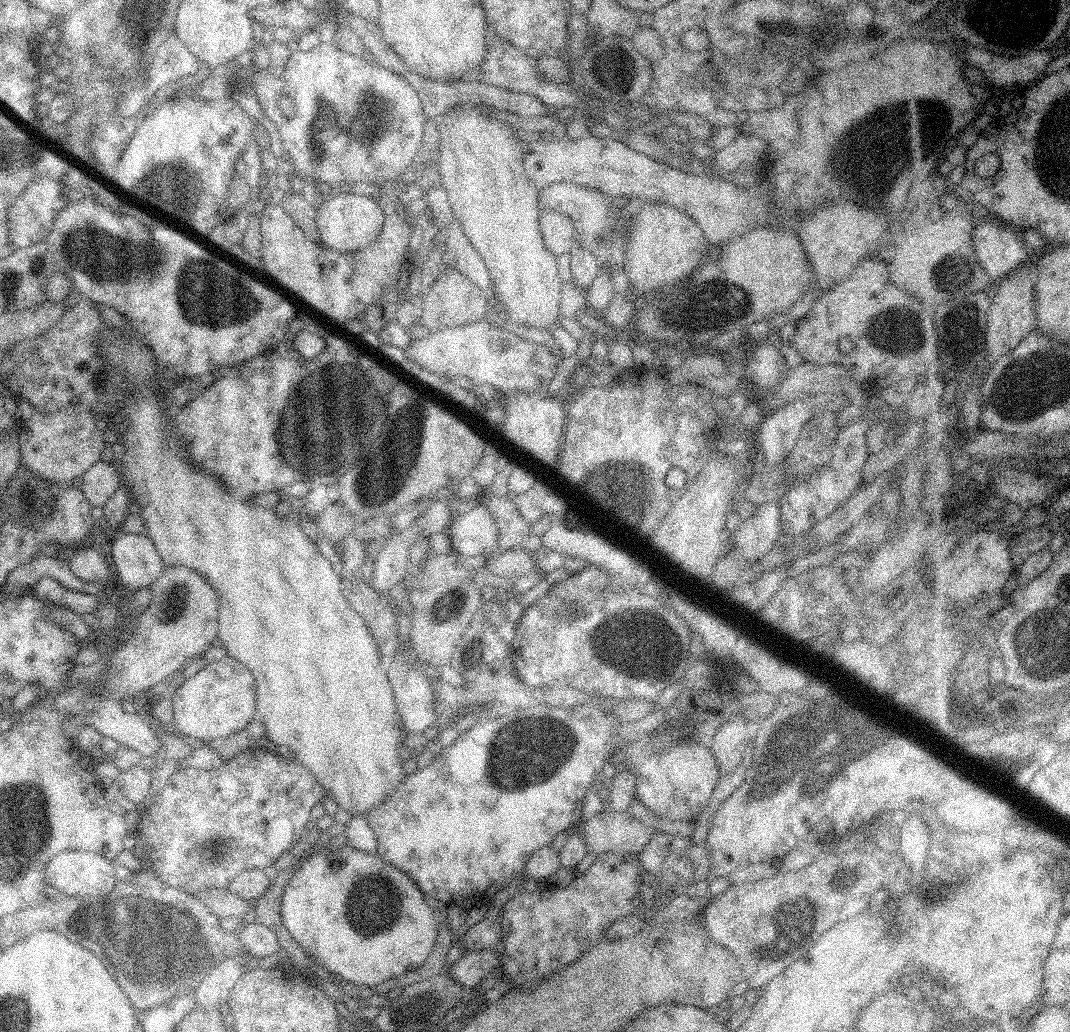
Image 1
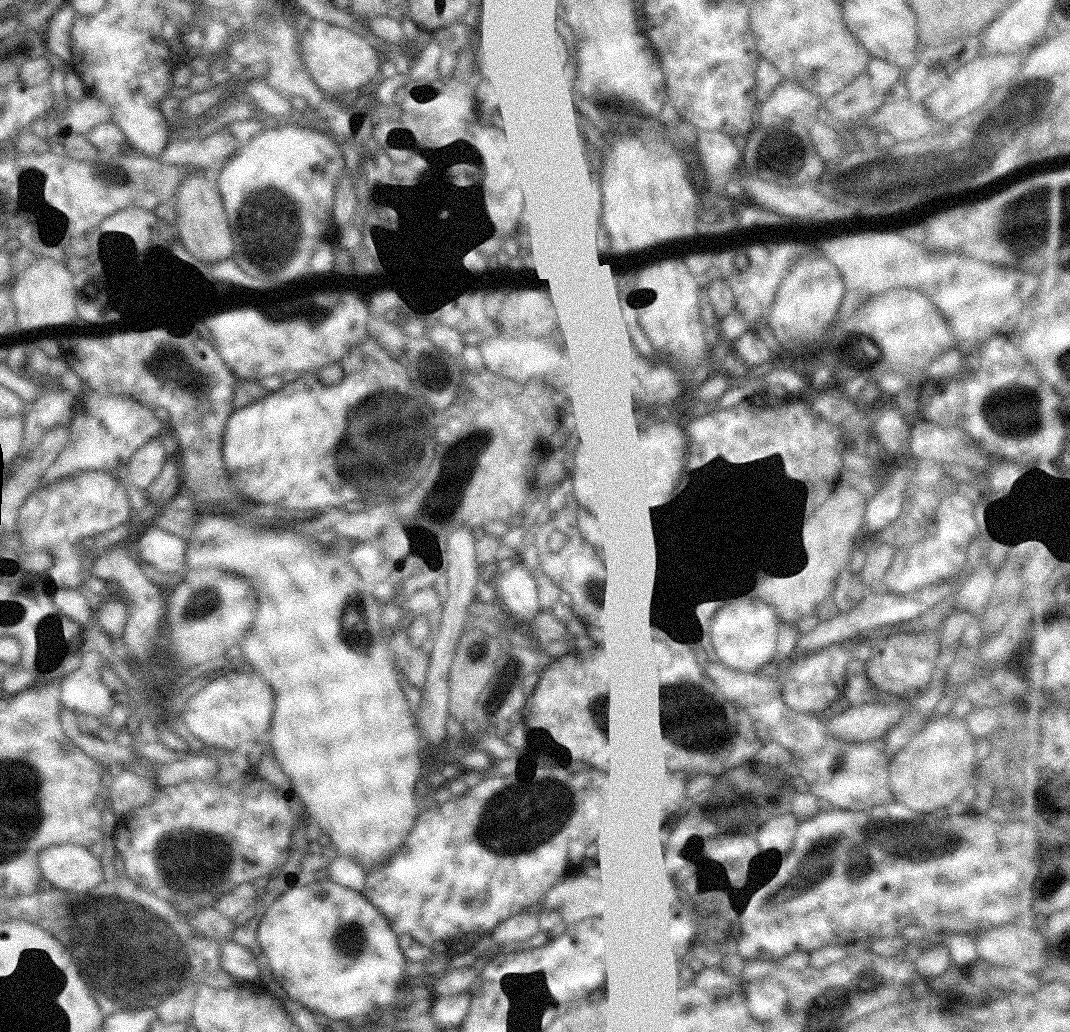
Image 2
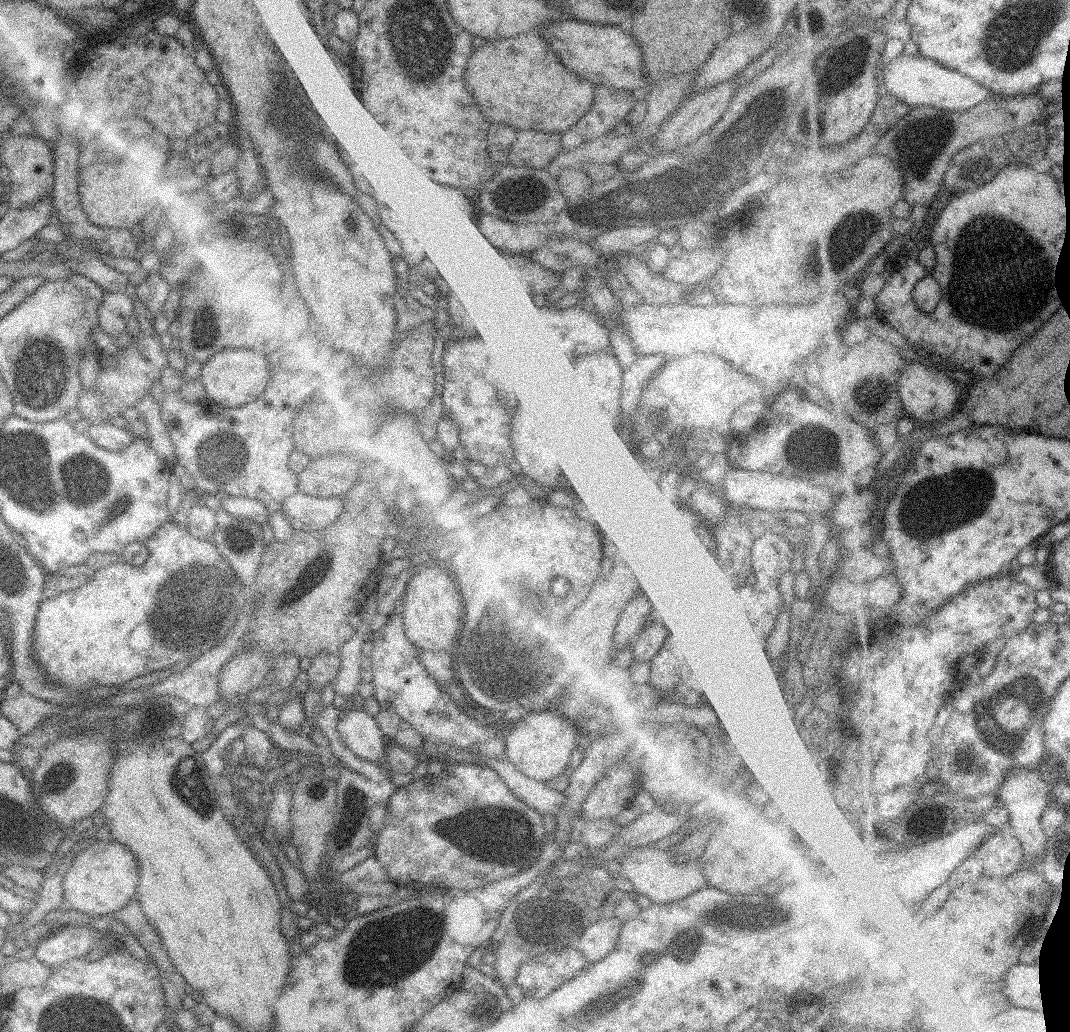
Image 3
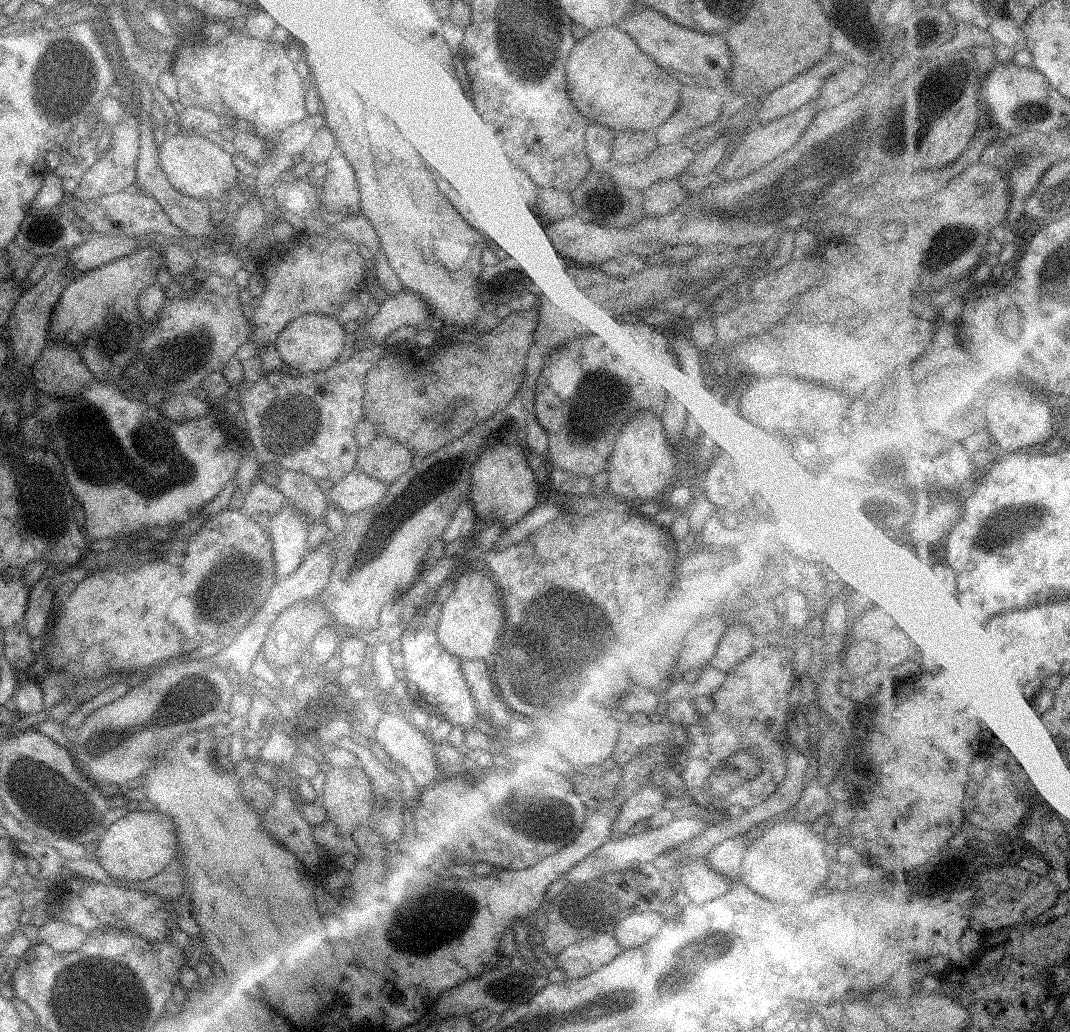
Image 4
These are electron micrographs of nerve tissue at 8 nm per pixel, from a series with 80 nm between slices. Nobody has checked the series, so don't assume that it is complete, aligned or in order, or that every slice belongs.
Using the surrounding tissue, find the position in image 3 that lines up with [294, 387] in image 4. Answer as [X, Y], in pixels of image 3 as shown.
[219, 421]

